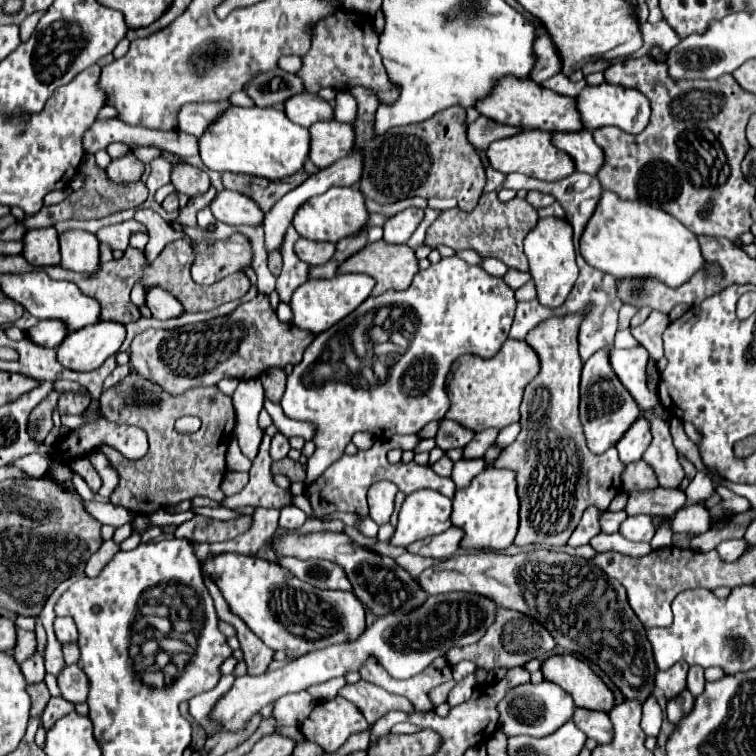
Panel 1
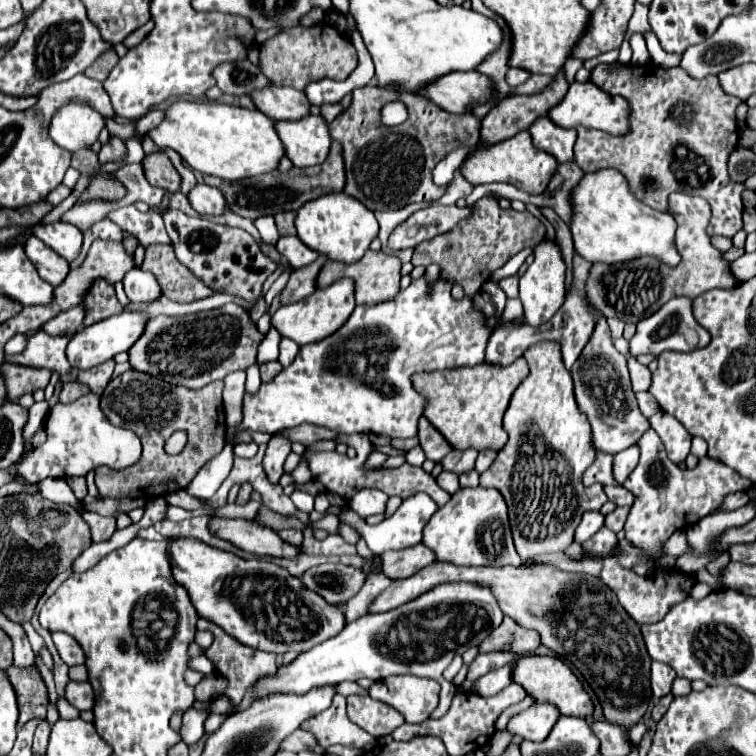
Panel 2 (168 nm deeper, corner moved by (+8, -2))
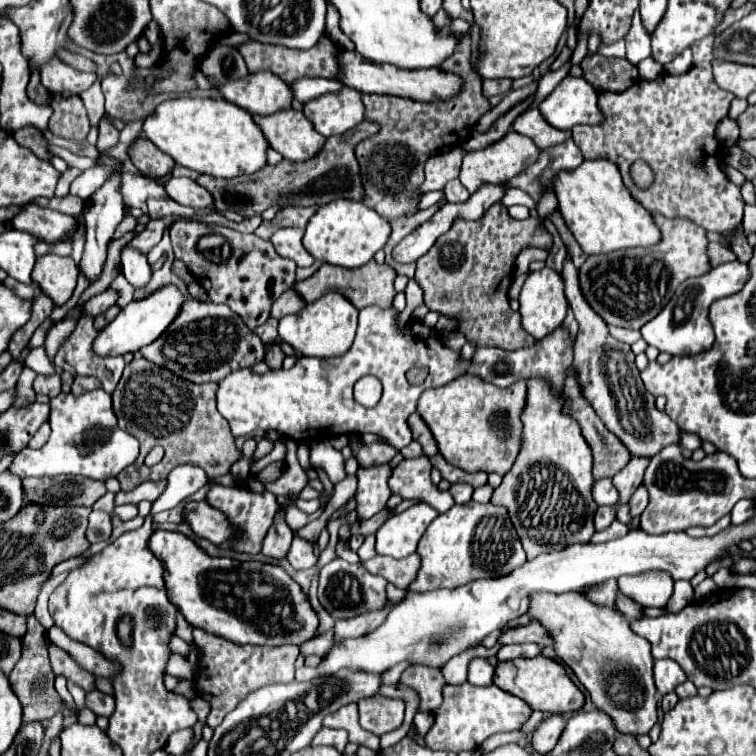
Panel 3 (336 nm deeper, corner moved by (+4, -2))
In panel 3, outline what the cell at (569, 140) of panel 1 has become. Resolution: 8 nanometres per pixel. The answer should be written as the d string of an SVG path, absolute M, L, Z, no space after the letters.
M530 108L528 112L520 114L520 116L514 120L512 130L518 132L518 134L524 134L524 136L528 136L528 138L532 138L538 148L556 146L556 144L564 142L564 138L570 138L570 136L572 136L570 132L552 128L552 126L542 118L542 114L540 114L538 108Z

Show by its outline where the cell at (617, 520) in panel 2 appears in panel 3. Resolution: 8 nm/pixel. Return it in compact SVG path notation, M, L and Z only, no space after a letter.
M640 486L640 488L632 494L628 506L630 506L630 514L632 514L634 518L638 518L638 516L644 512L644 508L648 506L648 490L646 490L646 486Z

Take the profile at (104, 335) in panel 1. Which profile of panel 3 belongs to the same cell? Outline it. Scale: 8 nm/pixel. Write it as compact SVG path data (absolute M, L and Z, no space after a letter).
M162 286L160 290L152 292L150 296L142 300L132 300L126 308L118 312L118 316L98 334L96 338L96 354L112 354L120 356L126 352L138 352L140 348L152 344L156 338L162 336L162 332L176 320L184 304L184 294L174 286Z

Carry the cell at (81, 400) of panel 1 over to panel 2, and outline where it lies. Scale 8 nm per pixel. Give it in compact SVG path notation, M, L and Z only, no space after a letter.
M78 382L64 384L64 386L62 386L62 392L60 392L60 402L62 402L62 404L74 402L74 400L78 400L80 396L84 396L84 394L88 394L88 392L90 392L90 390L88 390L88 386L84 386L84 384L78 384Z

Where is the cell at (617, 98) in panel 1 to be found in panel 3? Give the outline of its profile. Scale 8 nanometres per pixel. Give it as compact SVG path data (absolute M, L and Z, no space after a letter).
M566 76L554 92L538 104L538 110L550 126L558 130L572 130L576 124L600 122L596 100L598 94L584 78Z

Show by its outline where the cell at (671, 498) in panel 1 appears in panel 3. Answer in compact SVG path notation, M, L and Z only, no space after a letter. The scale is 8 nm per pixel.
M602 478L602 480L596 480L594 484L594 500L598 502L598 506L612 506L618 502L618 490L610 484L610 478Z

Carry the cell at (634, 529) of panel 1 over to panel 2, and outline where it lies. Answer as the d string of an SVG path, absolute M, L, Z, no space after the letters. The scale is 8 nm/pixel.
M648 428L642 434L638 446L640 446L640 462L624 482L624 486L632 494L636 494L636 502L630 508L624 530L626 530L626 540L638 546L640 550L644 550L646 554L650 554L652 558L662 556L664 542L676 530L684 530L690 524L698 522L700 518L708 516L712 510L716 510L722 504L726 494L746 490L748 486L752 486L752 482L740 478L734 470L728 470L728 466L724 466L722 462L716 462L706 456L694 468L694 496L692 496L690 494L692 472L682 470L668 460L664 444L654 428Z

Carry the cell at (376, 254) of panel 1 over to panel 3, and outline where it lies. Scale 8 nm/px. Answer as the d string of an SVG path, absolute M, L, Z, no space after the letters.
M374 260L368 262L368 266L362 266L360 270L344 270L340 266L332 266L332 264L322 264L318 268L316 274L312 274L310 278L302 280L302 282L296 282L294 290L296 294L300 294L300 298L310 304L310 302L316 302L320 296L324 296L326 292L340 292L344 298L348 298L358 310L370 306L370 304L376 304L380 308L388 308L392 306L392 300L396 296L394 292L394 278L396 278L396 272L386 266L386 264L376 264Z

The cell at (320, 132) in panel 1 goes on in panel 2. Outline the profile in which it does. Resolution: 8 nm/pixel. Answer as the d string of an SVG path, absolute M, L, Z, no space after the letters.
M304 116L300 122L276 122L280 140L284 142L286 156L298 168L322 164L330 152L328 122L320 116Z

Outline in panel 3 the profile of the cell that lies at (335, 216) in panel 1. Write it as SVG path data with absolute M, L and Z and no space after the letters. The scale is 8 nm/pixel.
M336 200L328 206L320 206L318 212L310 218L304 234L304 248L320 262L342 268L360 268L386 246L390 232L390 222L374 210L368 210L368 206L364 206L362 202Z

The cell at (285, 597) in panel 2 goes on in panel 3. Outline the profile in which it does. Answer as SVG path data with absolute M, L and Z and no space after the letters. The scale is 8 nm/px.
M156 530L148 540L148 548L164 566L164 584L168 600L182 612L190 626L204 628L236 644L260 646L282 646L282 642L294 642L296 646L300 646L314 636L318 628L318 616L312 610L308 596L280 566L262 562L238 562L232 558L212 558L190 538L166 530Z

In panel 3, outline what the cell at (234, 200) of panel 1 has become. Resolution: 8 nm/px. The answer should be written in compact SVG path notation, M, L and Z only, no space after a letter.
M170 176L164 182L164 190L166 190L168 198L176 200L178 204L192 206L196 210L202 210L202 208L212 206L212 196L208 194L208 190L204 190L202 186L198 186L190 178L172 178Z

